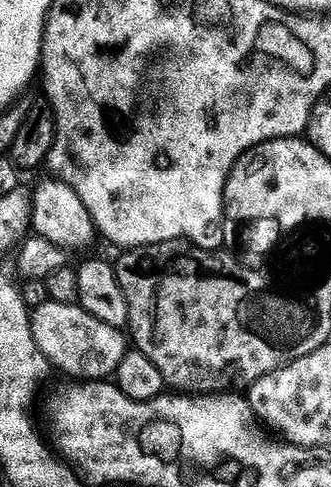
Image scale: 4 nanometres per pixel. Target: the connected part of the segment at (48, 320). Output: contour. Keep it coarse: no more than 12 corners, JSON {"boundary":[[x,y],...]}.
{"boundary":[[44,302],[31,332],[48,364],[79,381],[114,376],[118,327],[74,303]]}

